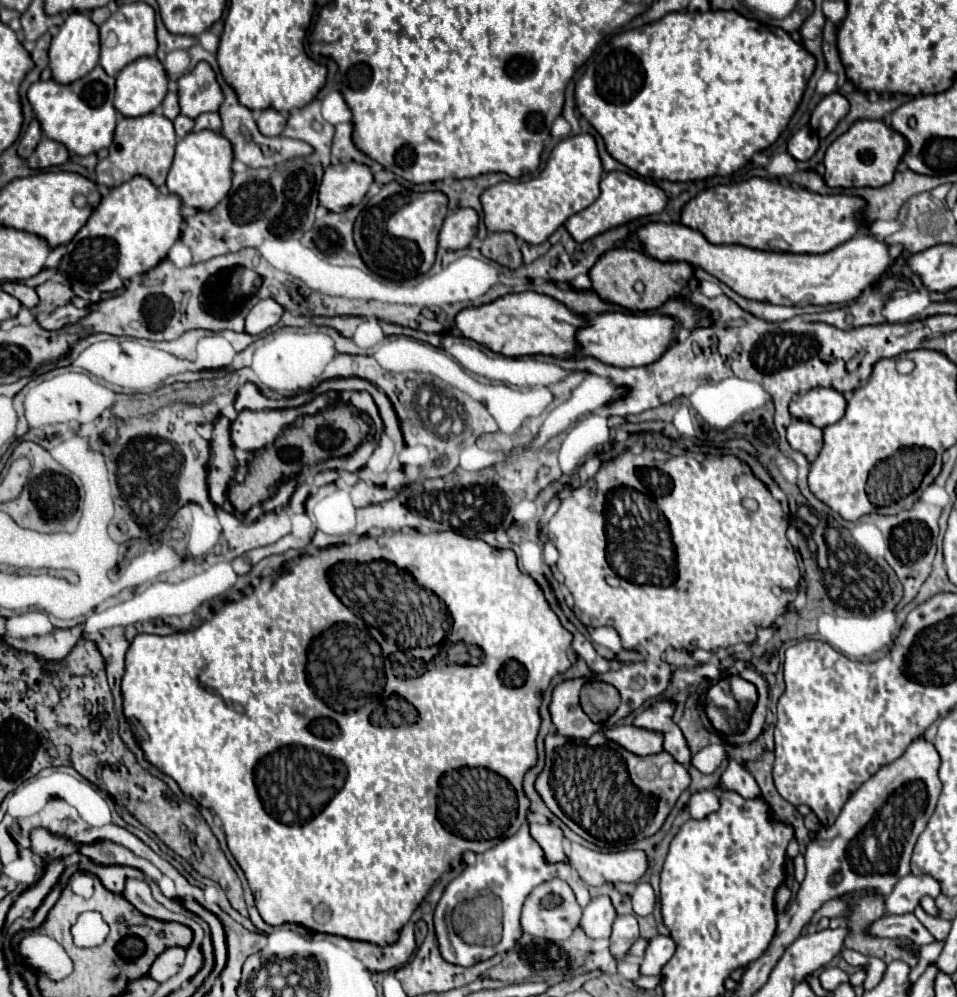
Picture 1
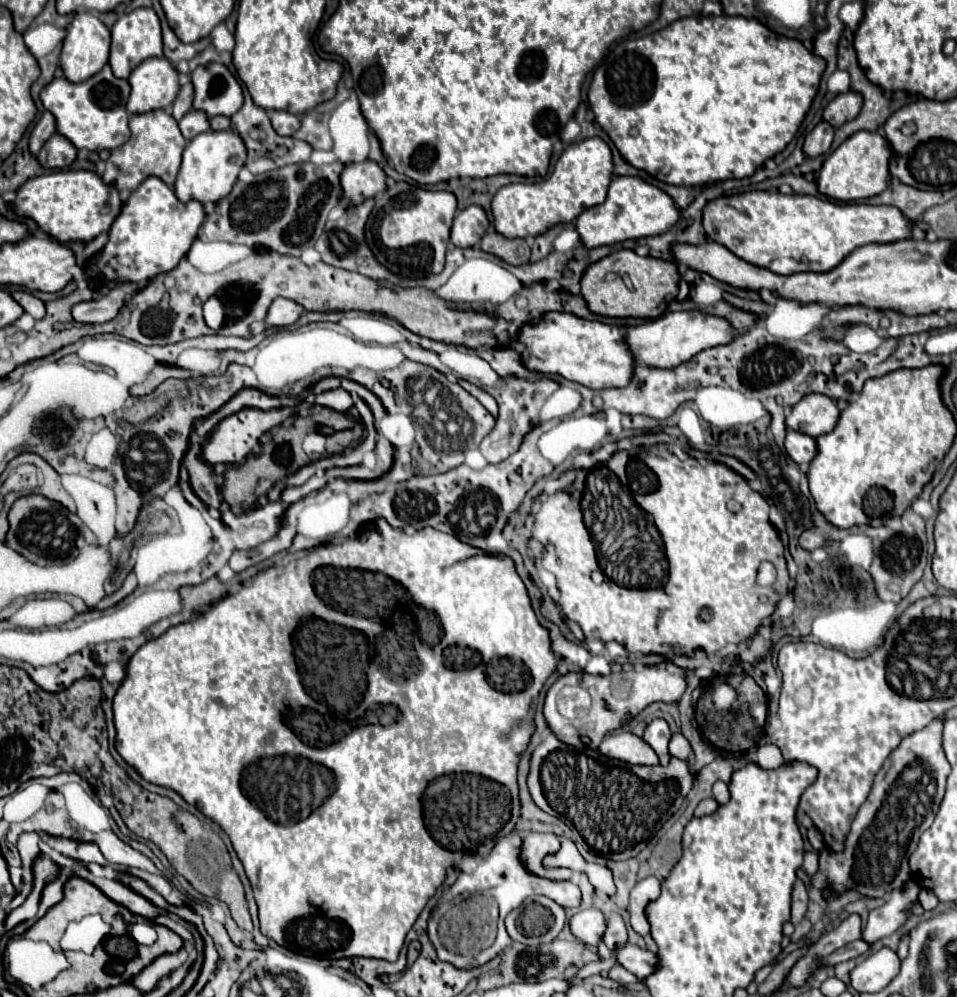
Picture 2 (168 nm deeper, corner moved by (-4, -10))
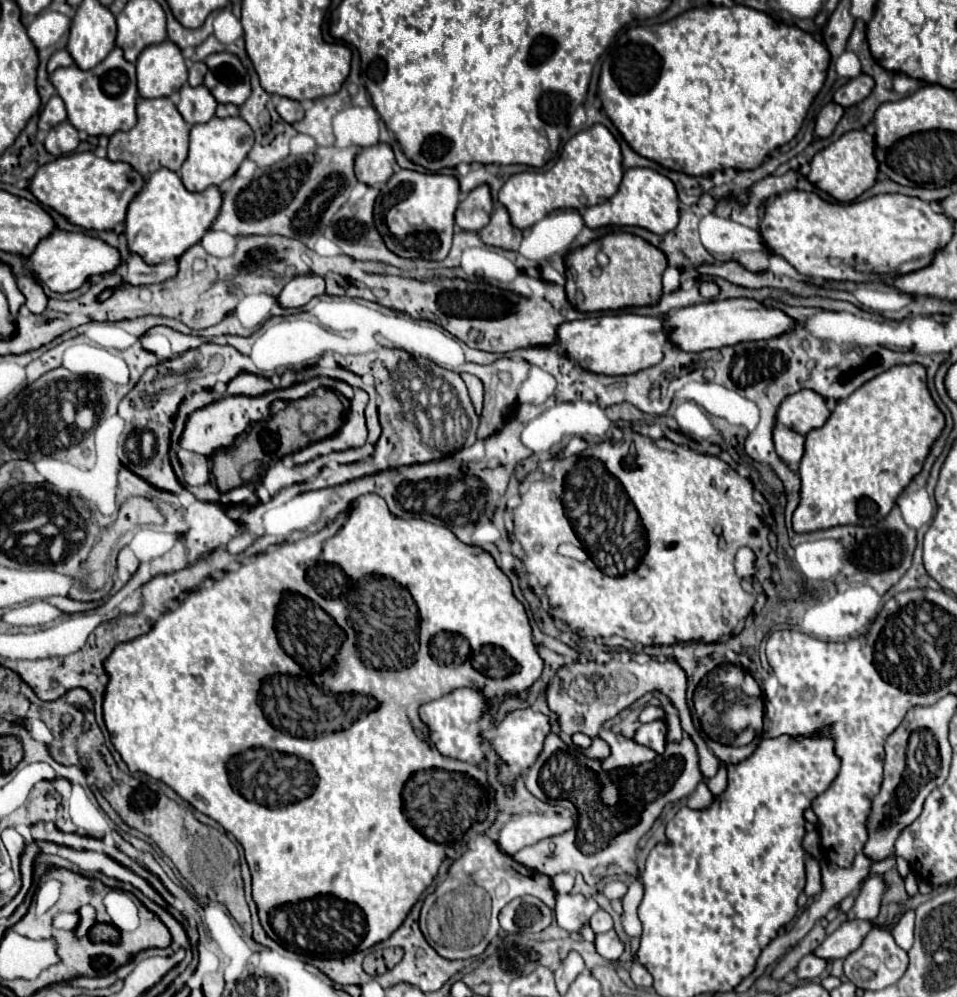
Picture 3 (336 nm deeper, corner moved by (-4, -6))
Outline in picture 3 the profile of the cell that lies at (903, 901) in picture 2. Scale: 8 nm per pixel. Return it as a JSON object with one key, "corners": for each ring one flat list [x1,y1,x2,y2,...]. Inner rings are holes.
{"corners":[[867,920,845,922,839,930,835,930,831,936,825,938,825,942,815,950,815,954,827,960,845,958,847,954,855,952,863,944,863,938,871,930,873,930,873,922,867,922]]}

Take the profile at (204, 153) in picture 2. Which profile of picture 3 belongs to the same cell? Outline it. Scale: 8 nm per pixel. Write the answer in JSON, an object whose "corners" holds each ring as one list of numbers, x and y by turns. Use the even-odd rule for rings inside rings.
{"corners":[[211,118,205,124,197,124,191,128,189,136,189,156,181,166,181,182,191,192,201,192,207,186,219,186,227,178,231,178,239,164,247,158,253,146,253,130,251,126,237,118]]}

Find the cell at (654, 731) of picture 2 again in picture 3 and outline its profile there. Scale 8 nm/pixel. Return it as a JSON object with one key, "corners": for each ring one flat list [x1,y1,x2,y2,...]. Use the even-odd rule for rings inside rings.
{"corners":[[653,720,649,724,643,724,637,730,635,742,643,744,643,746,649,746,657,754,663,754,663,750,665,750,665,736,667,736,665,720]]}

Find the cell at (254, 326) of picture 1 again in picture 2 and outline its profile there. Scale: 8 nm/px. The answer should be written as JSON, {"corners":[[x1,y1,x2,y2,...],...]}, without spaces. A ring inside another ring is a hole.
{"corners":[[275,298,273,300,273,304,267,312,267,318,265,318,267,326,281,326,283,328,283,326,293,326,299,320,303,306,299,302,293,302,293,300,287,302,287,300,289,298]]}

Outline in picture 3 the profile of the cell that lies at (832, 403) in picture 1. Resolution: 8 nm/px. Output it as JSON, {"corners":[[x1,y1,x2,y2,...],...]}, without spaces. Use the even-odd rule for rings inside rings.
{"corners":[[799,390,783,400,777,412,777,422,805,436,807,432,821,428,829,416,831,412,823,396,813,390]]}

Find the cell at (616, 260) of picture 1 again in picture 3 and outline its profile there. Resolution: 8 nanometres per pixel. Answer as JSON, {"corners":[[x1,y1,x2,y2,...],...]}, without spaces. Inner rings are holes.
{"corners":[[617,232,607,234,601,240,589,242,583,248,577,248,567,254,567,298,581,312,601,312,601,310,623,310,629,306,653,306,659,302,663,288,661,276,667,268,665,254,645,242,639,236],[603,250,609,256,609,266,603,268,601,276,595,278,591,270,597,266,597,252]]}

